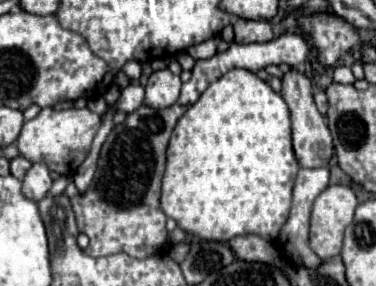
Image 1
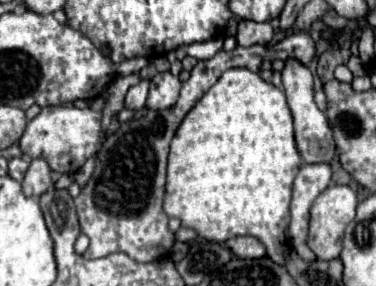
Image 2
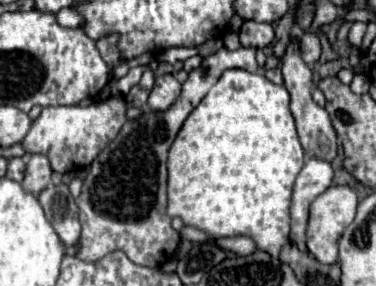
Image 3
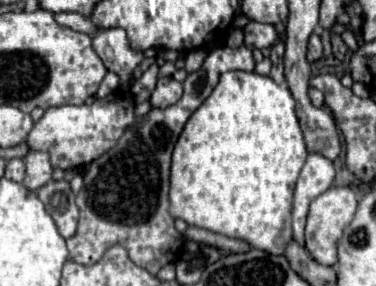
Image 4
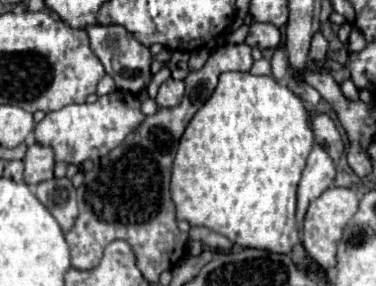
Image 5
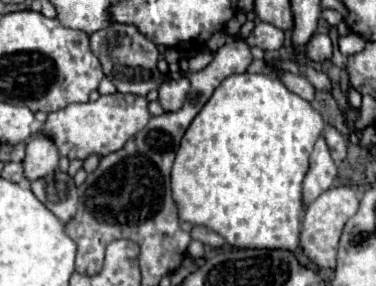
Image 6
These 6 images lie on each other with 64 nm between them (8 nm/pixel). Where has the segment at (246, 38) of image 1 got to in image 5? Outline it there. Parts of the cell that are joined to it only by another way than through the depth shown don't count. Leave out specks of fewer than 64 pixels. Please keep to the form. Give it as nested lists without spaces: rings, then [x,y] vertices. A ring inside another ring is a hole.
[[[252,22],[250,32],[246,36],[248,46],[258,46],[260,50],[266,48],[278,48],[280,44],[280,30],[274,24],[262,24],[262,22]]]

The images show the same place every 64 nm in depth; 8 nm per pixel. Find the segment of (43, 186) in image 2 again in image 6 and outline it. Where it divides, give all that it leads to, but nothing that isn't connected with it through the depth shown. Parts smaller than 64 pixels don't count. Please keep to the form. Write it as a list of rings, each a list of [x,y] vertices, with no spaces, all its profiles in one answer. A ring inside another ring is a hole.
[[[38,132],[28,144],[26,144],[26,158],[22,160],[24,164],[24,176],[32,182],[38,178],[44,178],[52,174],[58,168],[58,148],[52,138],[46,134]]]

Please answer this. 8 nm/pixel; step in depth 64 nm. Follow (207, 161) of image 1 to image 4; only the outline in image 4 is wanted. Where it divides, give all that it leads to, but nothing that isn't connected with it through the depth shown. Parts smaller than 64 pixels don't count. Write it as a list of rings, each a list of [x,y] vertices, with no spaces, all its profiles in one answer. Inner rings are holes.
[[[224,72],[220,76],[218,86],[212,90],[212,94],[202,102],[202,106],[190,116],[190,120],[186,122],[174,154],[172,154],[172,170],[170,170],[170,214],[174,218],[184,220],[188,226],[198,226],[198,228],[206,228],[210,232],[218,232],[224,234],[228,238],[236,238],[236,240],[244,240],[248,242],[252,248],[260,248],[264,252],[272,252],[272,254],[284,254],[284,248],[294,240],[292,236],[292,196],[294,196],[294,186],[298,180],[298,174],[306,162],[308,156],[308,148],[304,142],[304,134],[300,128],[300,120],[296,114],[296,100],[292,96],[292,92],[288,90],[286,84],[276,84],[270,76],[260,76],[254,72]]]

